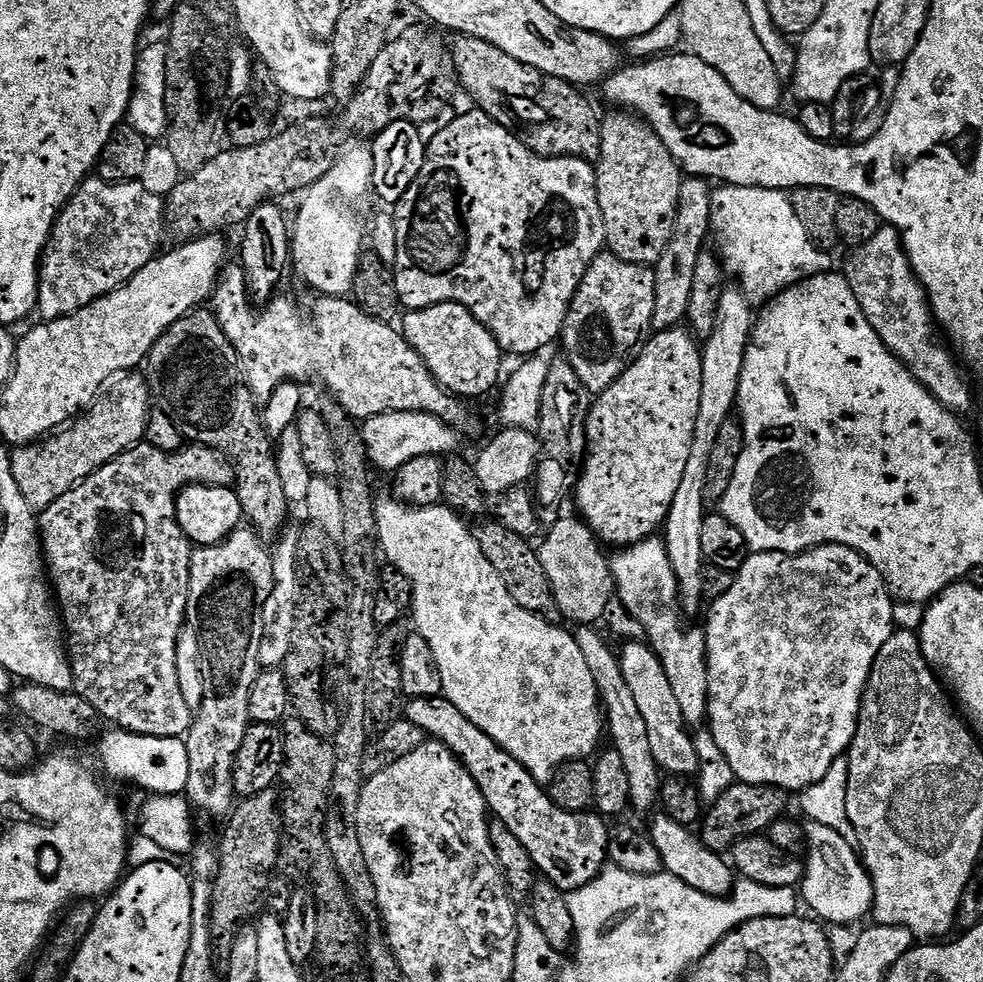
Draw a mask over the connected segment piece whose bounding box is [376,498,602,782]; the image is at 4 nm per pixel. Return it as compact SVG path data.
M380 498L376 502L376 535L379 551L382 556L384 552L383 559L391 567L397 568L402 574L406 574L406 578L410 578L412 583L410 617L412 616L413 620L411 623L414 625L415 631L422 638L426 638L426 642L430 642L434 662L438 666L438 674L442 678L442 694L447 700L454 702L454 706L458 706L458 710L462 710L462 714L466 714L466 718L470 718L470 722L474 722L474 726L478 726L478 730L490 734L490 738L494 738L494 742L499 748L506 750L506 754L510 754L518 762L522 762L522 766L535 780L547 782L551 780L560 765L571 760L588 760L601 747L599 744L600 736L602 740L602 708L598 703L594 674L590 674L590 666L586 666L586 657L582 655L582 650L571 631L567 632L566 629L559 628L561 626L559 623L544 620L530 610L522 610L522 606L518 606L518 602L514 602L514 598L510 598L510 590L506 590L506 582L502 582L502 578L498 578L498 570L494 570L494 566L486 558L486 554L482 554L473 529L471 527L468 529L463 523L467 524L447 506L413 508L411 504L403 503L395 498L389 498L389 500Z

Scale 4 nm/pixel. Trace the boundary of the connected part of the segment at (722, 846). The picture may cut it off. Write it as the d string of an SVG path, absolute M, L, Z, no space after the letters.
M733 782L716 800L711 801L712 808L703 813L698 824L701 842L710 850L724 854L742 838L767 833L769 826L789 811L789 793L782 788L769 784L742 784Z

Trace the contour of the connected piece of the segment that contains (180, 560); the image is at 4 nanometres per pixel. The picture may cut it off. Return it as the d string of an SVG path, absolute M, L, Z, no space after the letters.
M139 443L134 448L103 464L94 474L70 489L62 498L58 498L49 508L43 509L38 516L38 531L42 541L42 555L46 561L46 572L62 613L62 628L66 633L66 652L72 666L72 687L75 695L86 698L94 706L97 717L109 720L109 725L117 729L133 732L139 736L157 736L166 738L187 737L192 729L193 709L186 706L182 699L182 690L178 690L178 634L186 627L188 614L188 591L190 590L190 566L192 565L193 545L186 538L182 526L176 521L176 497L189 484L217 484L229 487L234 480L234 468L221 453L214 448L205 448L203 444L193 443L178 452L154 450L154 446Z

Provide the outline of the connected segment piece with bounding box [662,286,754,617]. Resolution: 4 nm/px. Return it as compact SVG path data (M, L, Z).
M725 287L722 302L718 302L718 318L714 321L714 334L702 346L702 399L698 401L698 422L694 422L694 442L690 446L690 459L686 462L686 471L682 473L682 482L674 502L670 502L668 517L662 525L662 539L674 578L680 591L680 607L683 615L696 616L700 604L705 603L704 555L702 554L702 522L706 515L704 491L706 490L706 465L710 462L710 450L718 442L718 434L728 420L733 419L738 405L738 386L742 378L742 366L746 358L748 341L752 339L754 327L753 305L739 287Z

